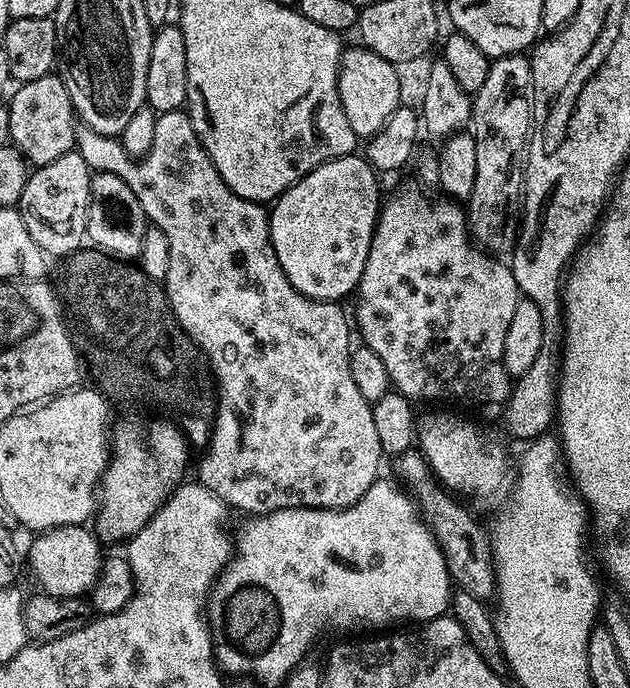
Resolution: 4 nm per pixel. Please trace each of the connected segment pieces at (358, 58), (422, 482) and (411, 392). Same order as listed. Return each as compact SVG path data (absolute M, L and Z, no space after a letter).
M363 46L345 47L340 53L340 73L338 74L338 94L342 110L346 110L346 122L358 138L371 138L388 125L388 119L401 107L400 76L397 65L386 58L378 58Z
M423 451L403 452L395 464L396 472L400 475L399 483L414 497L420 515L424 517L425 524L440 545L453 585L478 600L491 601L496 591L496 570L492 567L492 545L485 525L483 528L456 501L459 499L455 495L445 491L440 481L432 475L432 468L425 460Z
M411 190L411 192L400 192L397 196L392 196L383 201L382 207L380 209L379 216L376 217L376 229L372 235L372 241L370 242L370 250L368 251L368 257L366 258L366 266L364 267L364 273L360 279L359 285L354 293L354 301L356 300L356 318L354 314L354 324L360 327L360 336L362 339L363 347L369 348L378 354L378 357L382 360L386 370L389 372L389 378L391 380L391 387L395 391L400 392L403 396L408 397L409 400L413 402L419 402L419 400L453 400L456 404L499 404L499 406L504 406L508 402L508 398L512 392L514 385L513 377L508 375L506 366L504 365L504 347L506 346L506 330L510 330L510 317L514 314L514 306L518 306L518 302L521 300L520 287L518 282L514 282L514 274L512 273L511 267L507 263L504 264L503 259L497 258L495 255L489 254L484 251L483 248L477 246L468 230L468 218L465 209L461 207L459 203L453 202L448 198L435 198L428 199L423 196L422 193L417 190Z

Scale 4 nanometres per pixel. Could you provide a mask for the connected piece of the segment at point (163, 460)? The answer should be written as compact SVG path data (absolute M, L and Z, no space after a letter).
M124 420L118 424L110 436L110 459L104 469L104 476L100 479L98 511L94 516L94 531L105 545L116 544L119 540L131 540L142 530L142 526L150 522L150 518L154 518L154 514L185 479L184 467L188 464L188 452L190 453L181 429L179 432L172 424L163 424L160 420L150 421L148 428L144 428L140 420Z

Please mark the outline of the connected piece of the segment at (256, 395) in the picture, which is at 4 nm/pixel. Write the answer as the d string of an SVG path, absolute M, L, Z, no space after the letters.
M181 110L179 112L161 112L156 118L156 129L154 130L154 142L150 146L148 153L139 159L135 160L129 156L127 150L124 149L123 144L116 138L105 138L102 134L98 134L87 126L81 127L76 133L76 142L74 145L75 151L80 153L81 158L86 162L86 166L91 169L100 169L115 176L121 176L126 183L130 186L130 190L134 190L134 194L138 198L138 202L142 206L144 215L148 217L149 221L160 231L162 234L166 234L166 238L170 242L170 270L166 270L166 278L162 281L164 290L168 294L168 305L172 307L172 313L174 318L182 326L182 330L186 330L186 334L193 342L196 343L197 349L202 353L203 359L206 361L207 367L210 369L213 377L215 387L220 387L220 405L214 408L214 416L216 412L216 424L214 420L214 427L210 432L210 439L208 447L203 453L204 456L200 460L200 476L198 476L199 483L205 484L209 490L216 496L221 496L224 503L228 505L229 509L236 510L241 508L242 511L248 512L252 516L265 516L267 512L277 512L278 510L286 510L287 508L348 508L352 504L364 497L366 490L370 490L370 486L381 475L380 472L380 460L382 461L382 453L380 451L380 443L378 442L378 429L374 427L374 414L372 413L372 404L368 403L366 398L363 397L362 391L358 388L354 377L351 374L351 356L354 348L354 342L348 337L348 324L350 328L350 318L344 314L340 309L341 305L334 300L315 300L310 298L306 294L302 294L296 287L290 282L290 278L286 278L286 274L282 270L282 266L278 262L278 254L274 254L274 246L272 245L272 235L270 234L270 226L268 225L268 218L270 215L269 209L265 207L263 203L255 200L244 200L238 194L234 194L234 190L230 190L230 186L226 186L226 182L218 174L218 170L214 166L214 162L210 162L210 158L206 154L206 150L202 146L202 142L198 138L198 134L194 130L192 120L188 116L187 111Z

